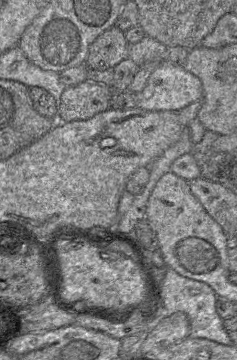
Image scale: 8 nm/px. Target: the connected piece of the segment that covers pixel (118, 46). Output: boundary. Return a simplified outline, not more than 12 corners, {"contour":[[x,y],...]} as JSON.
{"contour":[[113,26],[90,44],[85,64],[114,69],[128,58],[124,32]]}

